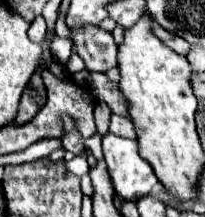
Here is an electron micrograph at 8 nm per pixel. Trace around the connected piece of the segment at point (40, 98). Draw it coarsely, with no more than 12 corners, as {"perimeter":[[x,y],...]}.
{"perimeter":[[36,72],[26,86],[16,124],[30,122],[46,102],[46,90]]}

